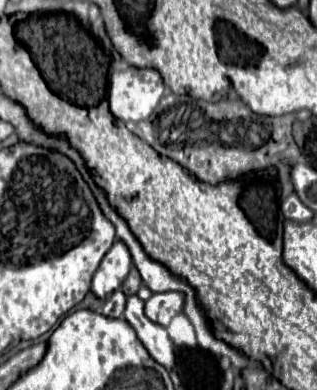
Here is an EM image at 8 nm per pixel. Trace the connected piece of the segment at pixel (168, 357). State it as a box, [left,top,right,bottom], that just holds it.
[123,296,177,370]

